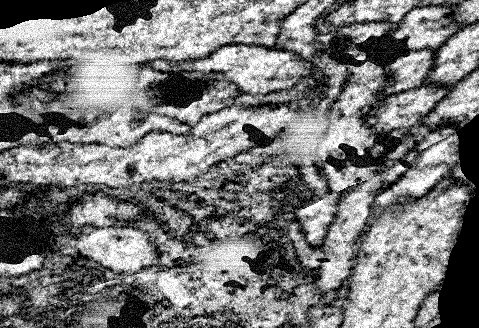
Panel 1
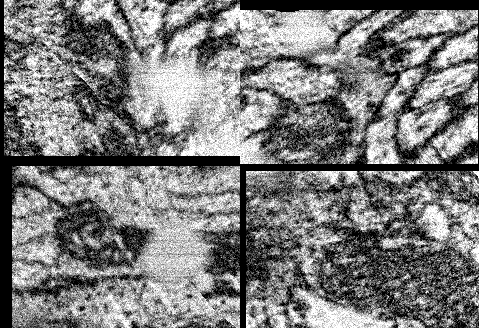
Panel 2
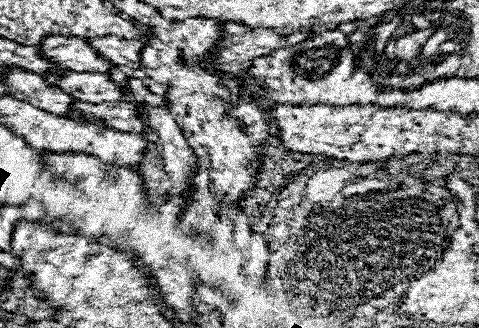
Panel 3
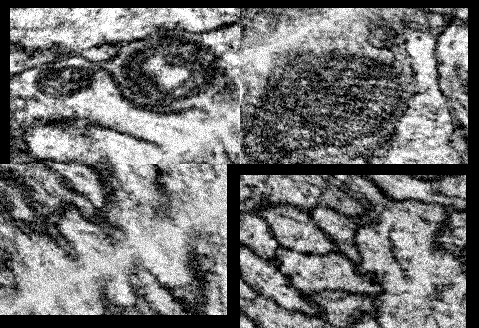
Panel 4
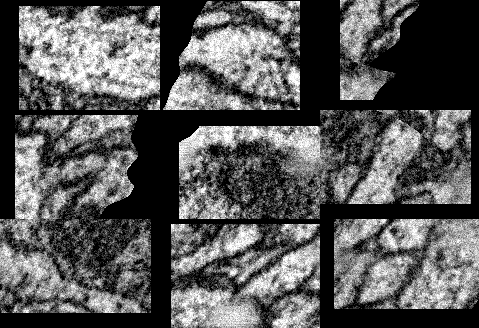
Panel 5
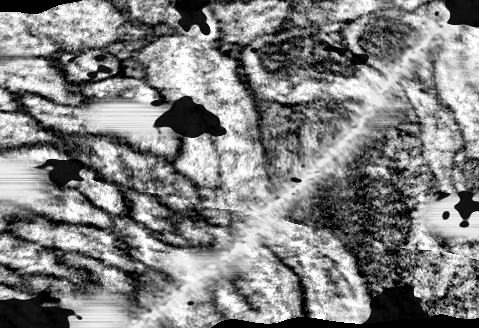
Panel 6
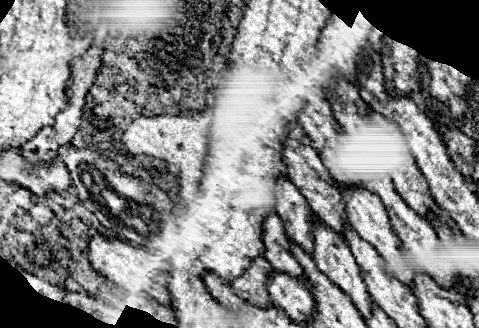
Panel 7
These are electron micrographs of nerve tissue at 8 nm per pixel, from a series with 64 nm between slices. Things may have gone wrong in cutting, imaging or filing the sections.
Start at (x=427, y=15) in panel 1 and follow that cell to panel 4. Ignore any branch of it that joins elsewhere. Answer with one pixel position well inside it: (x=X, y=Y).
(x=293, y=227)

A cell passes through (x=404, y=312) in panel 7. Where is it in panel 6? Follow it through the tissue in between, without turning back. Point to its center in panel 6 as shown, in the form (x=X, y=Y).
(x=5, y=129)

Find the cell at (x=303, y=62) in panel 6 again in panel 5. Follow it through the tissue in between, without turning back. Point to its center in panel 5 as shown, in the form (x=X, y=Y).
(x=419, y=148)

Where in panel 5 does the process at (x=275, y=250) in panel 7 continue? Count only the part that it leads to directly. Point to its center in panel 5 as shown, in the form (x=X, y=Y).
(x=344, y=277)

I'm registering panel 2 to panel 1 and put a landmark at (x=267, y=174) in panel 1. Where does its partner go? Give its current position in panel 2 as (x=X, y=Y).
(x=81, y=13)

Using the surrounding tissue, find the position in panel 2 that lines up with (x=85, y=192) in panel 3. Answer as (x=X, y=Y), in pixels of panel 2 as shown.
(x=201, y=13)

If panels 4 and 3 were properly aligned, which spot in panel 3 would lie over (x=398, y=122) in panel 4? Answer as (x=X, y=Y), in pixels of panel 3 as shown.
(x=441, y=260)

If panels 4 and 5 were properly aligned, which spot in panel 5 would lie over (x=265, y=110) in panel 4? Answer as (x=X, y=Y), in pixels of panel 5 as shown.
(x=268, y=160)

